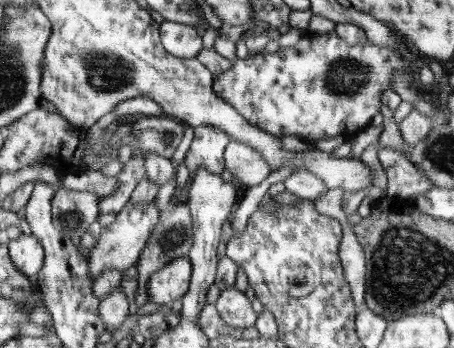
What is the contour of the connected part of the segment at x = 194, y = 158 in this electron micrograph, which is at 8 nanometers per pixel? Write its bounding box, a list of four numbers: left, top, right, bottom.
[174,126,231,205]

